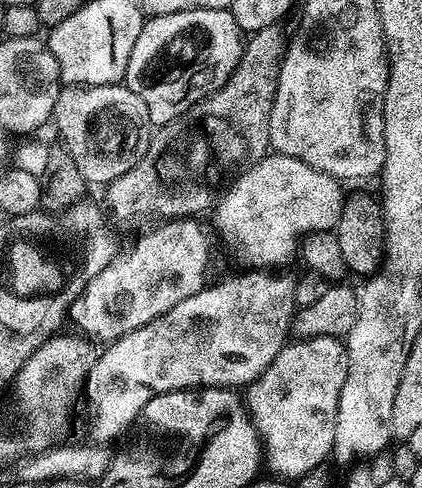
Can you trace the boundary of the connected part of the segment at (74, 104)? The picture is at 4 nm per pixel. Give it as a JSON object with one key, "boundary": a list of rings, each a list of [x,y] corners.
{"boundary":[[[123,83],[115,85],[71,85],[62,88],[59,99],[53,108],[52,124],[57,124],[57,133],[61,136],[60,144],[65,152],[71,155],[75,167],[79,167],[79,175],[90,186],[107,187],[115,179],[127,175],[142,161],[149,150],[151,126],[147,115],[147,106],[143,99],[135,95]]]}

